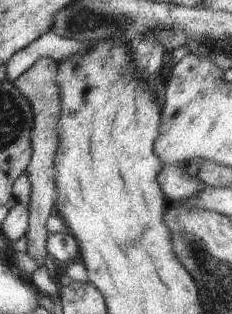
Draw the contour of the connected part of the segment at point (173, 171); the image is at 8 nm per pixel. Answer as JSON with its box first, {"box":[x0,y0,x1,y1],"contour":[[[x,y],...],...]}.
{"box":[158,164,209,204],"contour":[[[177,164],[162,165],[158,173],[158,185],[164,190],[164,195],[171,204],[177,203],[180,199],[182,201],[190,199],[209,186],[204,181],[200,181],[198,177],[188,175],[185,165]]]}

